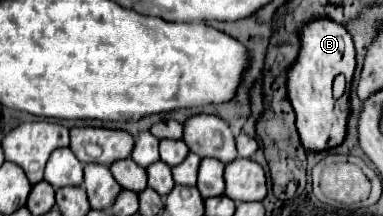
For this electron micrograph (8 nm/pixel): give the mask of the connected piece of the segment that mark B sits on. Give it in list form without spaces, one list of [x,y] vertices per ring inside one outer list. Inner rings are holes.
[[[318,17],[304,23],[298,31],[300,53],[296,61],[288,67],[288,97],[296,113],[296,127],[306,151],[322,151],[336,147],[344,141],[346,135],[346,119],[350,113],[348,97],[336,99],[332,95],[332,81],[338,73],[346,77],[346,83],[352,81],[356,67],[356,53],[352,45],[352,37],[344,25]]]

